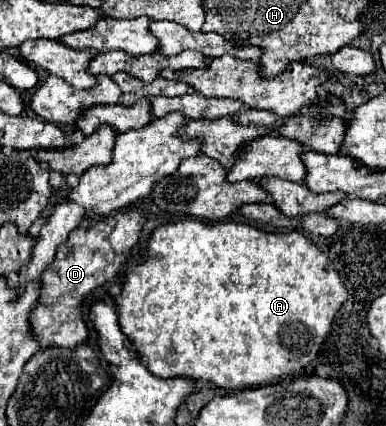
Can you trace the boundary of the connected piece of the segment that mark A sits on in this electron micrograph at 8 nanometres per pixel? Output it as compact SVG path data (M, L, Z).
M185 218L181 222L159 226L147 244L147 254L141 262L129 268L123 292L115 298L119 304L119 324L121 330L131 338L131 342L137 346L139 354L147 358L147 368L159 378L193 378L193 380L207 380L221 388L247 388L247 386L263 386L271 384L275 378L283 374L297 374L303 366L307 366L319 352L325 336L329 334L329 328L333 324L333 318L341 304L347 300L347 288L339 274L335 272L329 258L319 250L311 238L307 238L303 232L263 232L249 224L239 222L203 222L195 218Z

